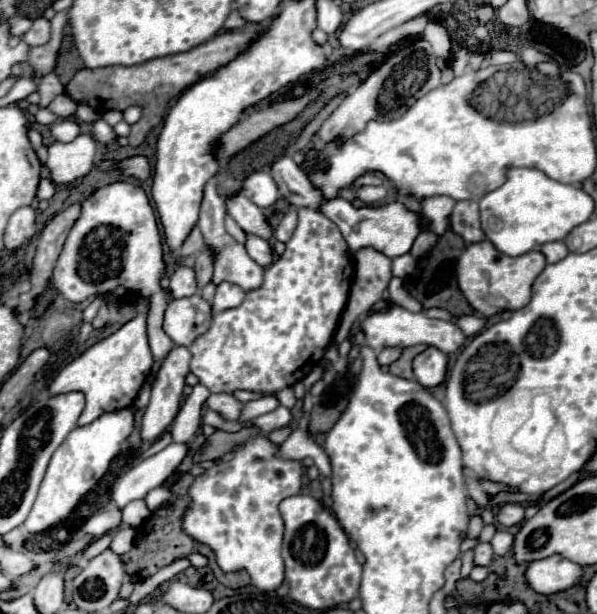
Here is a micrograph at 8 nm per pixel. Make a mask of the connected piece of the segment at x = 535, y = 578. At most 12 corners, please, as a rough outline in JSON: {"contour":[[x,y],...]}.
{"contour":[[551,555],[527,567],[529,585],[543,595],[565,591],[581,565]]}

